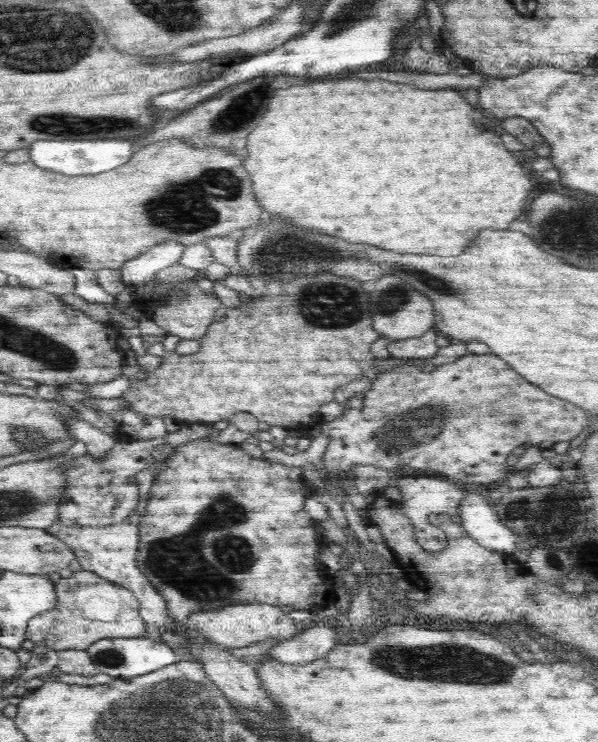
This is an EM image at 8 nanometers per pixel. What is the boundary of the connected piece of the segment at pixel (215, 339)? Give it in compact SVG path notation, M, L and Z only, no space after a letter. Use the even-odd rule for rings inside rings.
M322 272L322 274L310 275L310 278L296 278L292 282L275 282L278 286L272 286L272 283L265 286L266 293L260 297L246 299L242 302L240 306L226 308L227 311L223 316L223 319L219 321L214 321L212 324L208 325L208 330L206 334L200 339L199 343L201 344L200 350L198 352L181 355L175 351L164 354L162 357L162 364L158 368L146 369L138 377L129 380L130 388L128 391L120 397L120 400L127 402L124 407L132 409L136 413L140 413L148 416L155 416L158 418L163 418L165 416L171 416L178 423L182 425L193 425L193 424L208 424L211 425L220 420L228 420L231 416L234 416L235 413L239 412L249 412L253 414L260 422L267 422L270 426L282 426L284 429L287 427L297 429L298 431L305 431L312 426L322 422L320 414L320 406L322 404L328 404L334 400L334 392L352 382L352 380L364 380L364 372L368 372L368 368L376 368L376 364L380 364L382 360L376 360L376 356L372 356L372 344L382 338L383 336L380 333L376 332L374 329L374 321L372 321L372 313L368 312L369 306L366 306L366 300L368 294L364 292L362 288L362 281L358 281L354 278L340 278L340 276L332 275L330 272ZM340 360L340 366L344 368L336 368L332 370L334 362Z

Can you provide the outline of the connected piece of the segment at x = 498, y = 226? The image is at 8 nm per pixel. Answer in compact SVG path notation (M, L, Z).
M322 80L312 86L288 86L274 92L269 99L264 116L257 128L247 137L247 146L242 153L241 163L250 176L257 202L260 206L302 230L316 230L320 234L328 234L334 238L342 238L346 242L360 242L368 246L376 246L382 250L392 250L400 254L436 254L436 256L460 256L472 240L478 238L480 230L506 230L510 222L514 222L522 210L526 200L531 200L534 188L531 176L526 175L522 165L512 156L512 152L500 142L498 134L488 134L490 130L480 130L472 122L470 114L478 112L454 90L420 90L408 84L394 82L364 82L364 80Z

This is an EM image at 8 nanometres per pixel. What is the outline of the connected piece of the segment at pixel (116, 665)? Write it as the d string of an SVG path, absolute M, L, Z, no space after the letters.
M106 638L92 643L87 648L92 663L100 673L114 678L132 678L160 671L160 668L178 663L183 655L172 651L167 644L156 643L150 638Z

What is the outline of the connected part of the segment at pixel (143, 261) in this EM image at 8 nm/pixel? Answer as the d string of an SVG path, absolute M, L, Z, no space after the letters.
M176 241L162 242L150 248L138 258L128 260L118 268L121 278L127 286L146 284L151 281L158 271L177 264L183 256L186 245Z

